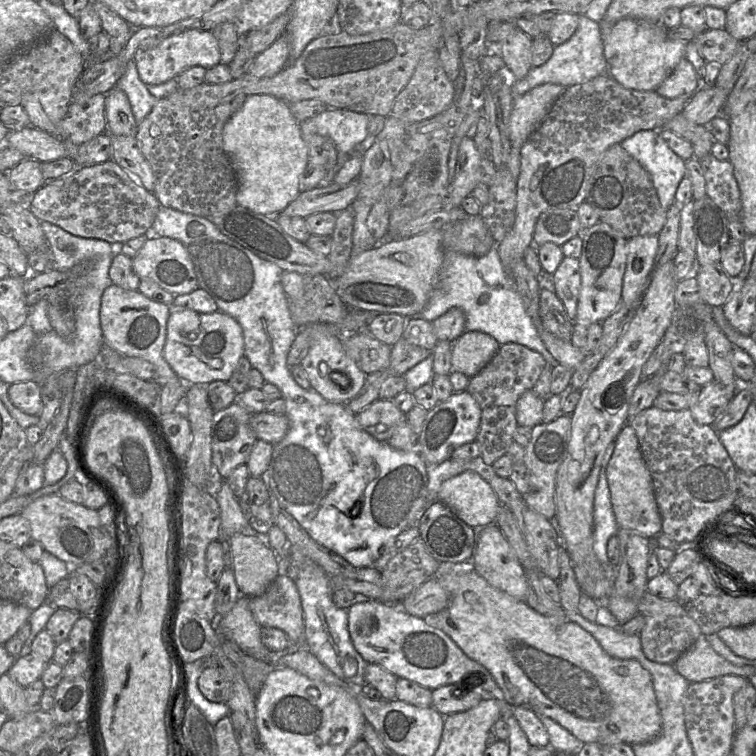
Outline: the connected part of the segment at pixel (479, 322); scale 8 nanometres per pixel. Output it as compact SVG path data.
M497 245L482 257L445 251L437 285L424 309L414 317L432 322L452 308L463 310L466 317L464 332L485 332L500 345L521 344L540 353L551 367L558 364L528 315L516 282L502 265Z

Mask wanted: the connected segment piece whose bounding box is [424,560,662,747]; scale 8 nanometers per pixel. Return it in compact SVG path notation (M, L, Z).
M472 560L461 563L441 563L435 577L442 587L449 592L451 601L448 607L424 617L425 621L447 634L455 644L472 660L484 666L502 692L502 698L511 707L524 706L531 709L536 715L547 716L567 729L581 743L594 742L601 747L626 743L630 745L646 743L659 736L662 730L662 717L657 704L651 674L641 663L634 659L618 659L607 654L597 640L577 623L568 619L549 618L533 610L526 602L519 601L507 593L491 586L481 575L474 570Z

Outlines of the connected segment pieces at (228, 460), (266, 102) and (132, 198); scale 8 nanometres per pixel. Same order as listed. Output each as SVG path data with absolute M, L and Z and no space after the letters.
M236 402L225 409L215 411L213 415L212 464L224 479L227 479L236 467L247 463L251 451L258 440L250 427L251 416L251 413Z
M251 95L226 122L223 149L238 181L237 206L264 216L277 216L300 193L300 177L309 162L309 150L289 104L269 95Z
M109 160L102 164L79 166L68 175L46 180L46 183L34 193L30 211L40 221L59 226L72 235L100 239L111 244L123 244L132 238L150 235L159 207L154 193L147 191L133 176Z

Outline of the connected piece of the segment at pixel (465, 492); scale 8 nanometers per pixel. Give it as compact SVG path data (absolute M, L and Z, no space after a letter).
M472 470L446 480L439 490L438 500L473 528L495 523L500 507L490 484Z

